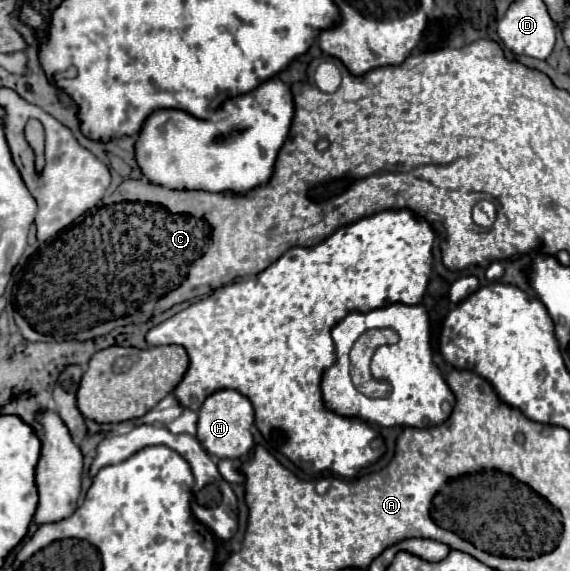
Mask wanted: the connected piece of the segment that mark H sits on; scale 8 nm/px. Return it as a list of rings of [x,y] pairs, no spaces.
[[[219,390],[219,392],[211,394],[199,410],[197,440],[201,442],[205,452],[215,458],[239,460],[253,448],[251,426],[253,426],[253,406],[251,406],[249,398],[245,398],[237,390]]]

